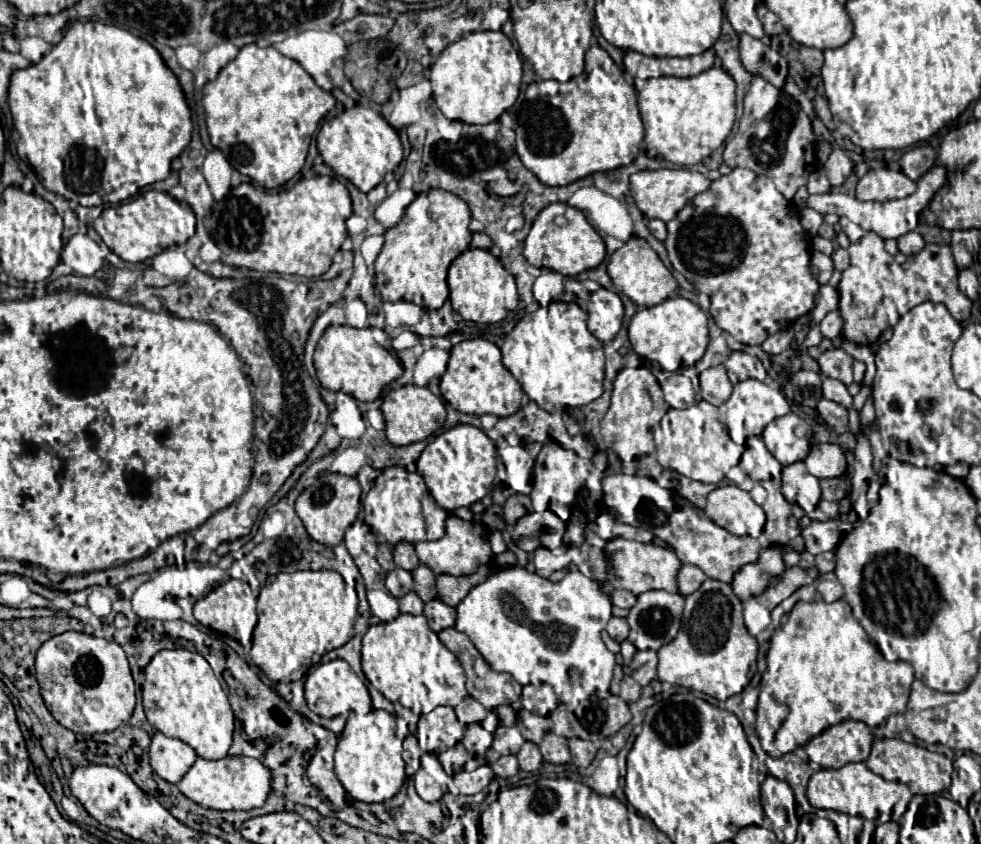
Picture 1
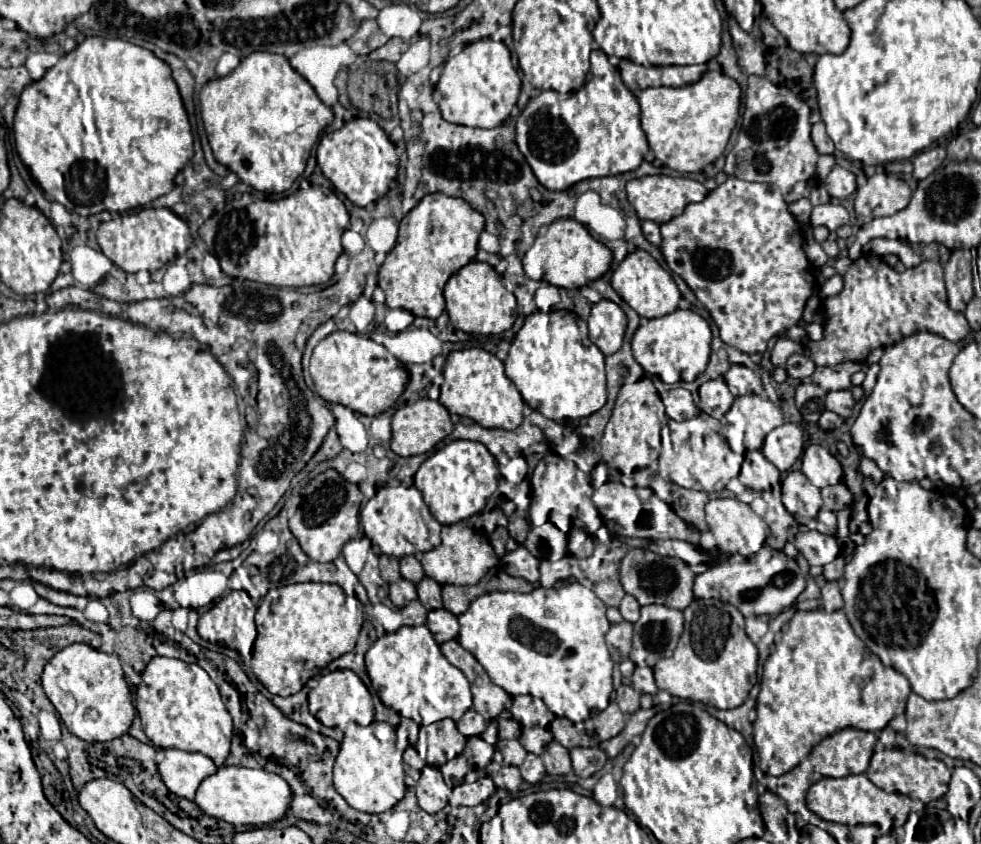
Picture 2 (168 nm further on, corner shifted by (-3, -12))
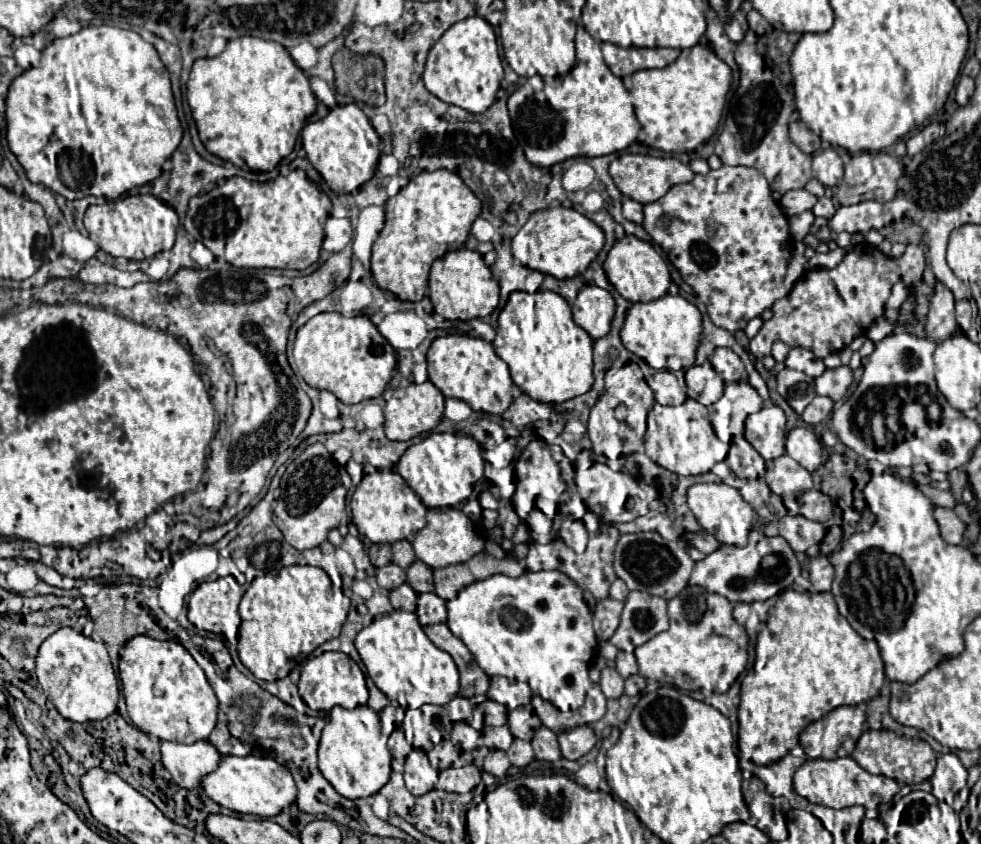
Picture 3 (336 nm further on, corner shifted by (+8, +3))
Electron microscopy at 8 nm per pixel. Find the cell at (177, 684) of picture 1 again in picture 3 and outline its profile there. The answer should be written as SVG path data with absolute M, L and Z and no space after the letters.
M148 635L128 639L120 651L118 673L128 715L140 731L184 745L208 739L216 725L218 701L204 671L178 641L158 641Z

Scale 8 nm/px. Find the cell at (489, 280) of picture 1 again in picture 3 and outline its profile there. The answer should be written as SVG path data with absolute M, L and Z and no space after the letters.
M456 249L436 259L430 267L428 285L430 285L428 297L434 305L434 311L450 321L456 321L456 319L468 321L476 317L488 317L498 307L500 285L492 277L482 255L470 249Z

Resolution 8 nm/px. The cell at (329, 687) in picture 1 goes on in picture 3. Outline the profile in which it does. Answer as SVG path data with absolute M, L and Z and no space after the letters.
M340 651L322 653L322 655L310 659L300 673L298 689L300 689L300 697L304 699L304 703L314 711L330 711L336 705L340 705L344 709L354 709L358 705L366 705L366 701L368 701L364 673L348 655L344 655Z

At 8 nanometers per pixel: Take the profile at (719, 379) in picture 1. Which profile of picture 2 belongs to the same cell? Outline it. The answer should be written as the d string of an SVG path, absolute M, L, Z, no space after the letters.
M723 378L709 380L709 382L701 384L699 386L699 396L701 396L699 408L703 412L707 412L709 416L717 418L717 420L721 420L727 414L727 410L731 408L731 404L735 400Z

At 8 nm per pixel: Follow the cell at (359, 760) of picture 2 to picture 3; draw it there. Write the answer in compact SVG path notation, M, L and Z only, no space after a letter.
M334 707L318 745L318 769L328 783L346 799L358 799L378 793L390 777L392 755L386 747L386 737L380 731L380 717L370 707L344 709Z

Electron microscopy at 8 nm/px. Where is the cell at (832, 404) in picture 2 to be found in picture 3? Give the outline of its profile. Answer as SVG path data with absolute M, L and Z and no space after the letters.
M840 365L836 369L826 369L820 377L816 377L816 393L826 395L832 401L840 401L852 383L852 369L848 365Z

